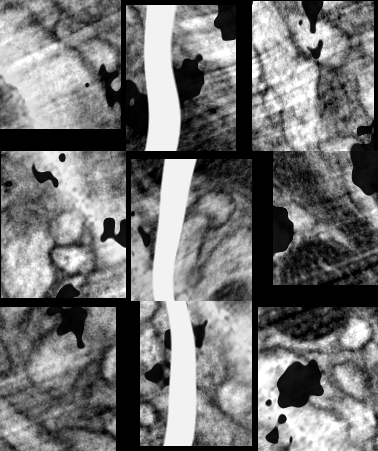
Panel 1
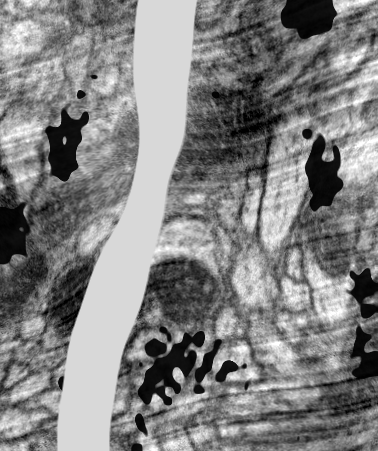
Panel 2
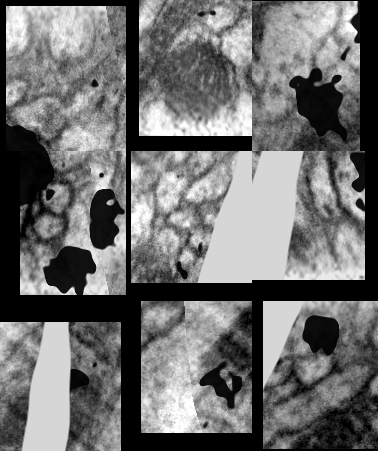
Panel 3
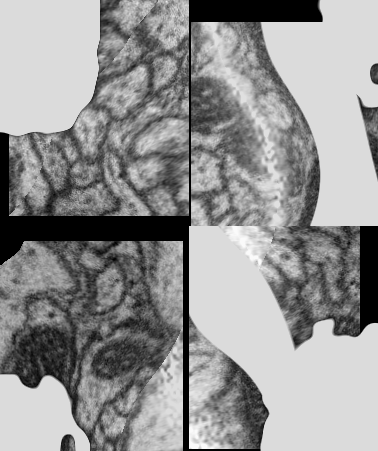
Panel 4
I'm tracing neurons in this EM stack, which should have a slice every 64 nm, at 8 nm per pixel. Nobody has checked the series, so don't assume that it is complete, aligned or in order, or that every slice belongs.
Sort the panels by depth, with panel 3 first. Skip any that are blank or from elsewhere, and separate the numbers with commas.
3, 1, 4, 2

